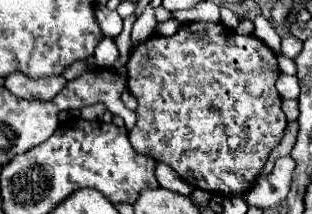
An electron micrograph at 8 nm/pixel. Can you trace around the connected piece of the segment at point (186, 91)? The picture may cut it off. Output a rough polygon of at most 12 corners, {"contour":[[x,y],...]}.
{"contour":[[220,22],[134,46],[136,152],[244,194],[288,124],[278,60]]}

